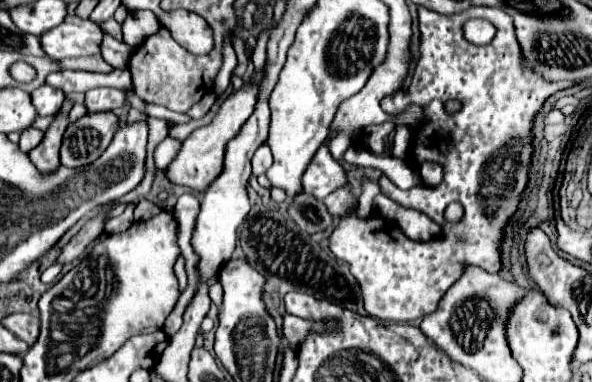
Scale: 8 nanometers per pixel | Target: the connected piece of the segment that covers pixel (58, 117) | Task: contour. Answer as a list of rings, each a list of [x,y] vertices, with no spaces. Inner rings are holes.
[[[64,100],[62,108],[58,110],[58,114],[54,114],[54,122],[46,128],[44,138],[40,142],[40,146],[32,148],[28,152],[30,160],[36,164],[36,168],[40,172],[50,172],[54,168],[60,166],[60,158],[58,158],[58,150],[60,150],[60,142],[62,142],[62,134],[68,126],[68,112],[72,108],[72,100]]]

